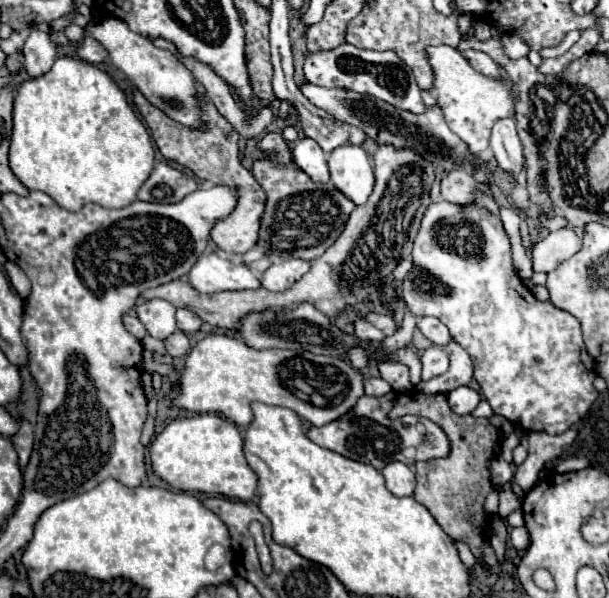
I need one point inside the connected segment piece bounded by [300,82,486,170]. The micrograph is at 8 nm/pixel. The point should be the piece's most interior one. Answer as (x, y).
(428, 133)

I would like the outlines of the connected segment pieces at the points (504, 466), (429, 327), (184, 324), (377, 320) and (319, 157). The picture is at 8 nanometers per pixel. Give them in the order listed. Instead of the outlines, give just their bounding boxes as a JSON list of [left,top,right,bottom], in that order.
[[490,458,514,486],[418,318,452,346],[176,308,202,334],[366,314,398,336],[294,138,330,182]]

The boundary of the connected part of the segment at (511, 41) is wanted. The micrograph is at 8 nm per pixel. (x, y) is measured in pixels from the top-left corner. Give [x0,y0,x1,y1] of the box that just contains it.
[504,34,530,58]

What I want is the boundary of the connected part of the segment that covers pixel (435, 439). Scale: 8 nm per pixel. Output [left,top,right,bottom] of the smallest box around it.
[308,392,450,470]

